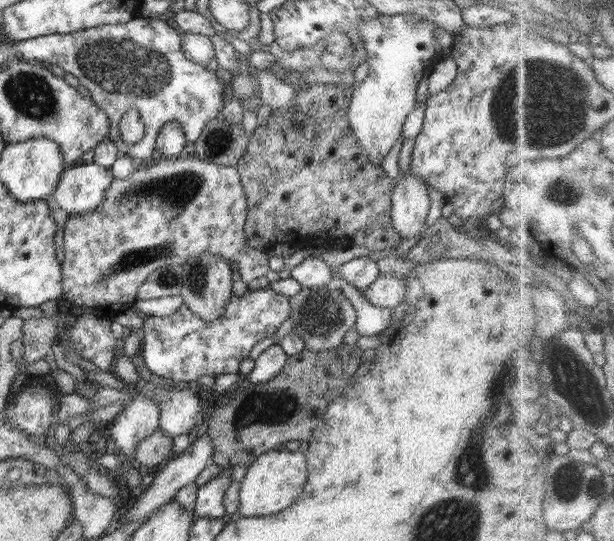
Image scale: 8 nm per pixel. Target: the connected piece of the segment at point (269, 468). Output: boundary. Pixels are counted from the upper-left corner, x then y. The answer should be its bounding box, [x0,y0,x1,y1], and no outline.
[238,447,308,517]

